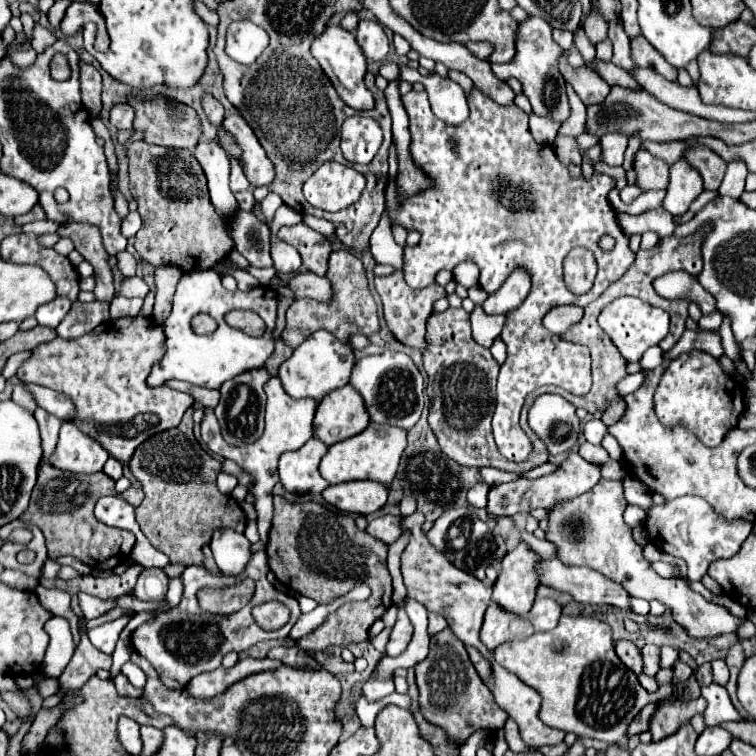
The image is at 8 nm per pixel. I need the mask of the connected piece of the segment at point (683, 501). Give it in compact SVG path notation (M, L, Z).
M632 474L622 478L624 496L629 504L643 508L647 514L647 532L649 540L655 546L661 546L663 552L683 558L687 562L687 578L691 582L699 582L713 560L731 558L739 552L743 540L751 534L753 524L745 520L725 520L723 516L715 514L711 504L699 496L681 496L661 506L653 506L651 491Z

